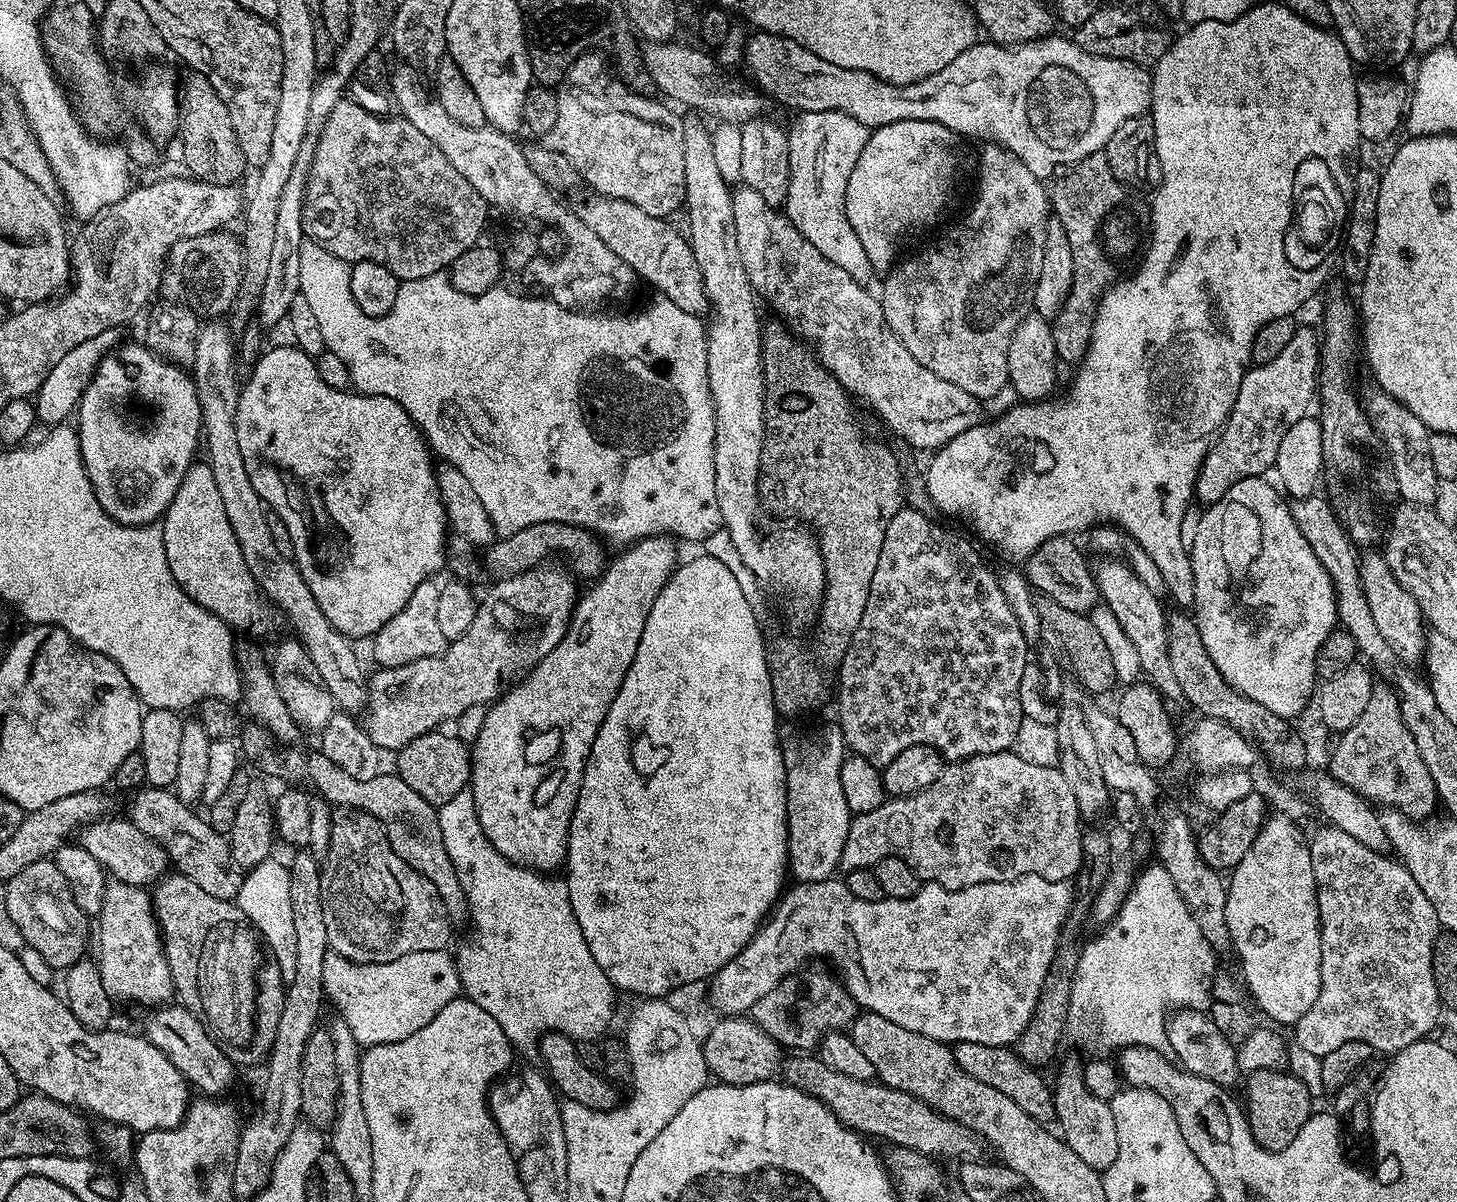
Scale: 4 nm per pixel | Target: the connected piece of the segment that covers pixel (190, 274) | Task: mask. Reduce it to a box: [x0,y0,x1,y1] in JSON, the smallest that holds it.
[160,230,244,318]

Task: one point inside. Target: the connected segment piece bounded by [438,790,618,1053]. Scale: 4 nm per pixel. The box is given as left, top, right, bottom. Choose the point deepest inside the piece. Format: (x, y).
(527, 965)

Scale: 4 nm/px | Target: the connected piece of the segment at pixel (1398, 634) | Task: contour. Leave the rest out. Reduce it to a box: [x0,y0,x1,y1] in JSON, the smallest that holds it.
[1359,550,1426,666]

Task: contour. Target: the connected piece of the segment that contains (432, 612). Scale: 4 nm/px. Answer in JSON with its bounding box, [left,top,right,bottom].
[371,579,449,668]

